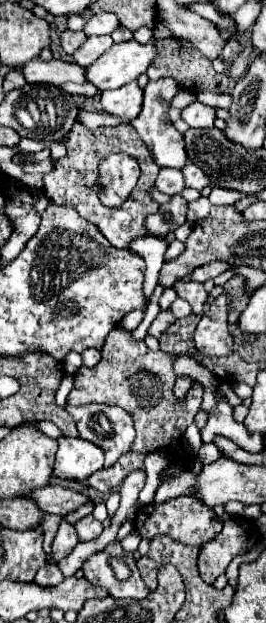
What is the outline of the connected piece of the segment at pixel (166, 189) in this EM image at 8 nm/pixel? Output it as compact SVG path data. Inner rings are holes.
M160 169L158 177L156 177L156 183L154 187L166 195L176 195L176 193L182 193L184 189L184 177L182 177L182 171L178 169Z

